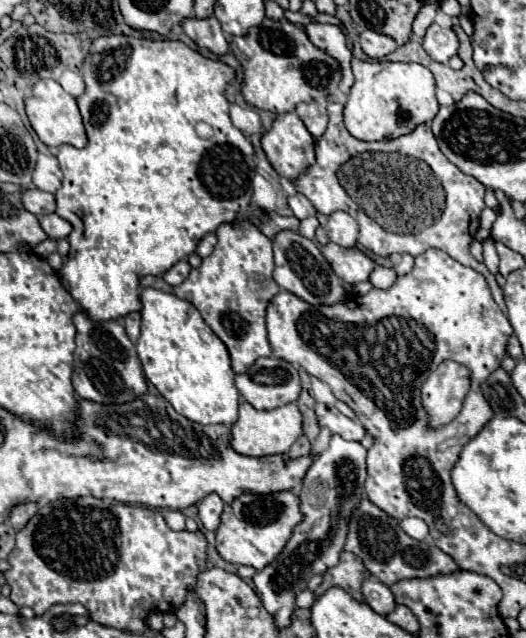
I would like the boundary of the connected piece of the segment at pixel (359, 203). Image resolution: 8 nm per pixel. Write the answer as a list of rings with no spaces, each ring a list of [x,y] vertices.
[[[331,102],[327,110],[329,110],[329,126],[315,146],[315,164],[311,164],[305,172],[301,172],[295,180],[291,180],[297,192],[305,194],[313,202],[315,210],[323,216],[331,216],[335,210],[343,210],[351,214],[359,224],[357,244],[375,256],[387,258],[393,252],[419,256],[429,248],[439,248],[447,252],[451,258],[455,258],[463,266],[469,266],[481,272],[491,288],[493,300],[503,312],[507,312],[503,292],[497,286],[495,276],[487,270],[485,264],[477,262],[469,252],[469,244],[473,242],[475,232],[479,228],[479,214],[485,208],[483,186],[479,186],[475,178],[463,174],[457,166],[451,166],[451,162],[447,162],[447,158],[443,156],[443,152],[439,150],[435,142],[435,136],[431,134],[431,128],[427,128],[425,124],[417,126],[415,132],[397,140],[359,142],[351,138],[351,134],[347,132],[343,124],[343,106]]]

